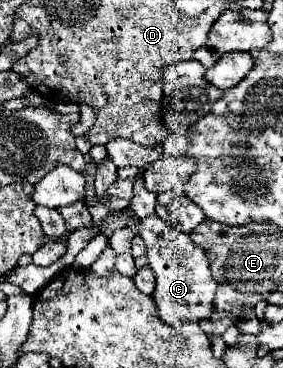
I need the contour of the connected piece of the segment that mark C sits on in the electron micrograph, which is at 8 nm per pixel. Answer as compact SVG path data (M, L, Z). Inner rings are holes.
M120 210L118 214L122 214L124 226L130 228L136 236L140 236L146 244L148 266L152 268L154 278L156 278L156 290L152 298L156 302L156 312L160 320L164 320L172 328L178 328L182 324L208 322L210 312L214 310L212 302L216 296L218 282L212 276L210 260L206 252L200 246L196 246L188 234L176 232L172 226L162 222L158 216L140 220L130 210ZM156 270L160 270L158 276L156 276Z

